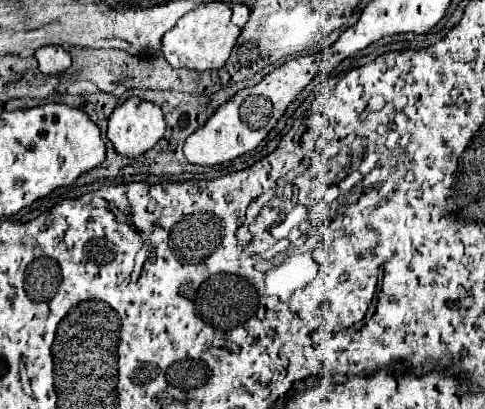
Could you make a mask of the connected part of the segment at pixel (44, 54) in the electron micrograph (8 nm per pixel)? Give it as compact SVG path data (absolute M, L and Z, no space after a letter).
M46 45L46 47L40 47L34 51L34 57L38 61L38 69L44 73L44 75L58 75L58 73L64 73L72 59L70 59L70 53L66 49L62 49L60 45Z

